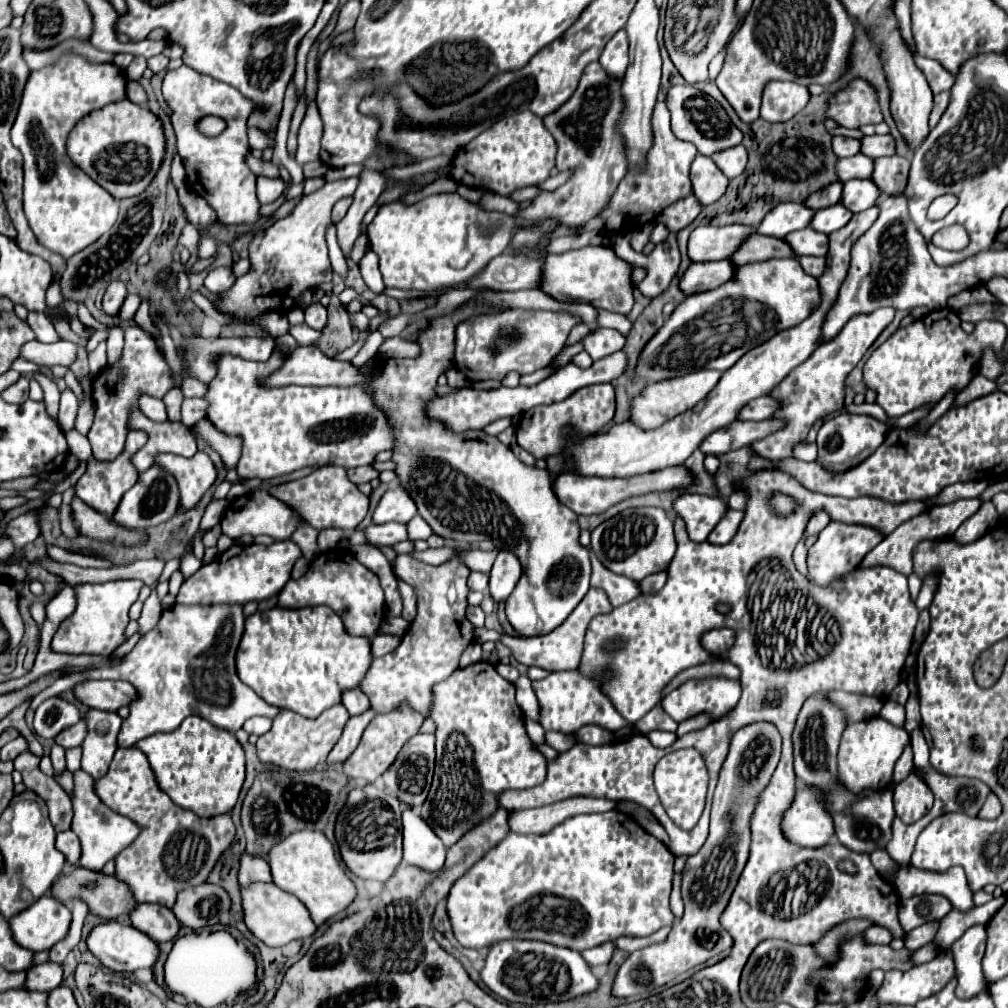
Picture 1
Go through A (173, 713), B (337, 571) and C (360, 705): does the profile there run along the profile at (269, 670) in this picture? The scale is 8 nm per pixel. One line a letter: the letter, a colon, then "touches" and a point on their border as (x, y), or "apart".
A: touches (242, 679)
B: touches (333, 611)
C: touches (346, 691)

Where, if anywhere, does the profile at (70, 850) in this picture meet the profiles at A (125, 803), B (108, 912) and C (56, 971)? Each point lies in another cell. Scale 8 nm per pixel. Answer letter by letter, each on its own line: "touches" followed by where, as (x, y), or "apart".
A: apart
B: touches (69, 872)
C: apart

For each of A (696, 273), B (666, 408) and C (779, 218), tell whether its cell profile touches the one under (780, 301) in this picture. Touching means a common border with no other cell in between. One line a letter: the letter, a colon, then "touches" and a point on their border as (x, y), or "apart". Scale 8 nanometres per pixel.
A: touches (716, 287)
B: touches (686, 375)
C: apart

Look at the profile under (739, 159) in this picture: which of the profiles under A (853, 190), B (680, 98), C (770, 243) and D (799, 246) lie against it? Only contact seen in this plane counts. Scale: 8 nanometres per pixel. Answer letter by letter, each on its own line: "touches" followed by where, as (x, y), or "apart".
A: apart
B: touches (725, 149)
C: apart
D: apart

